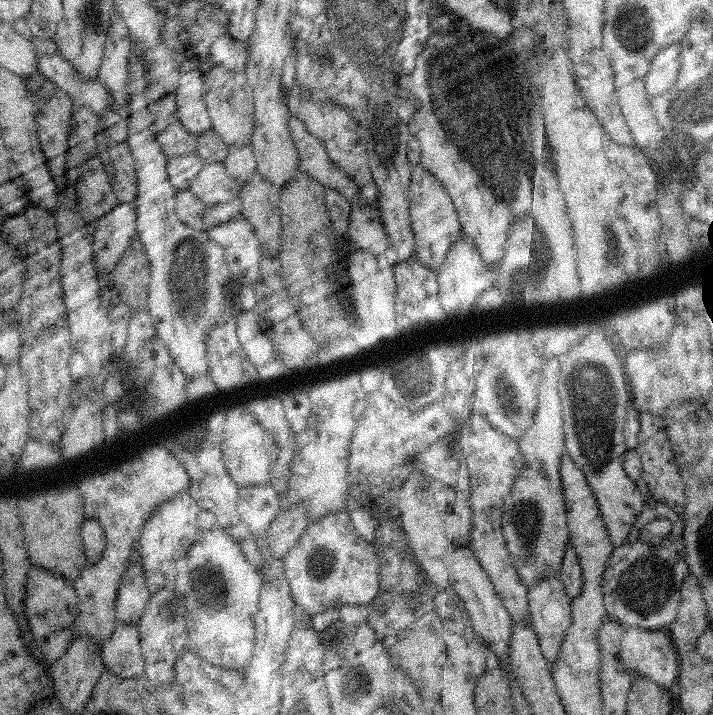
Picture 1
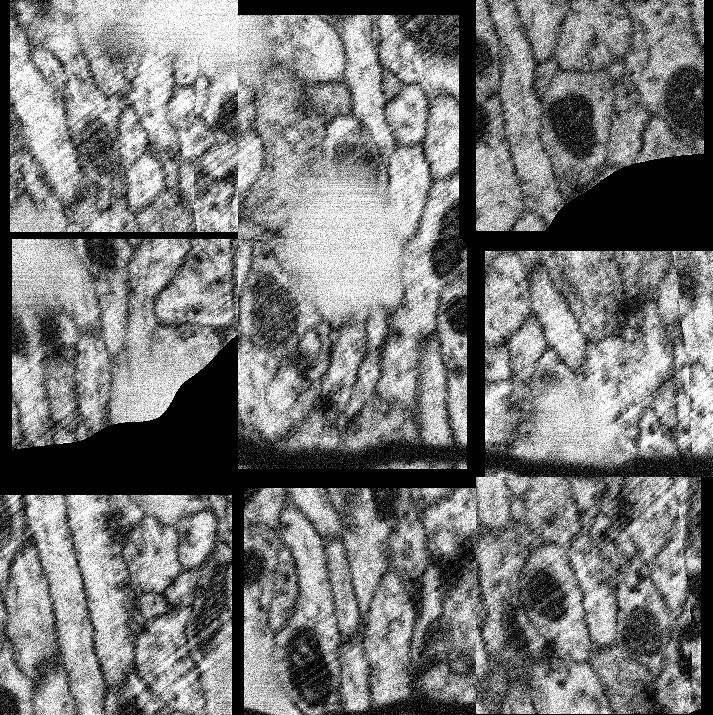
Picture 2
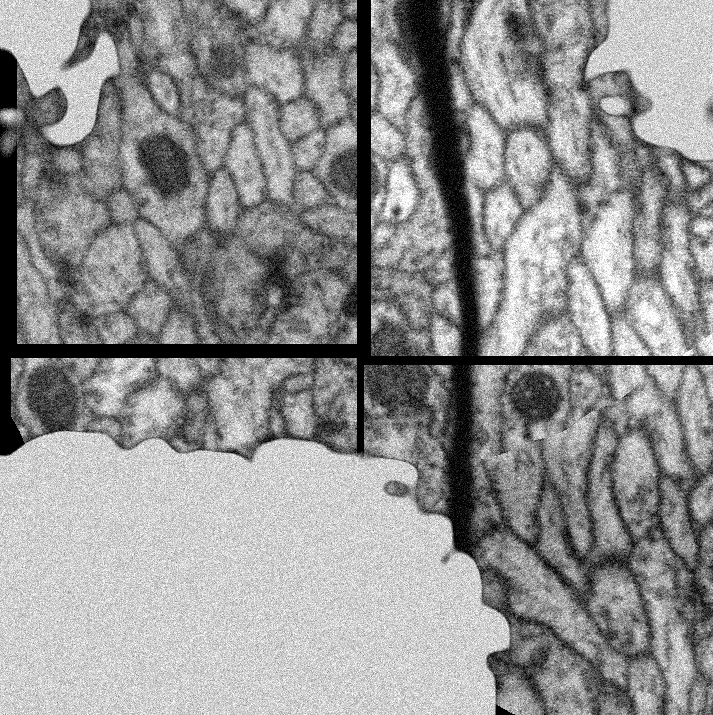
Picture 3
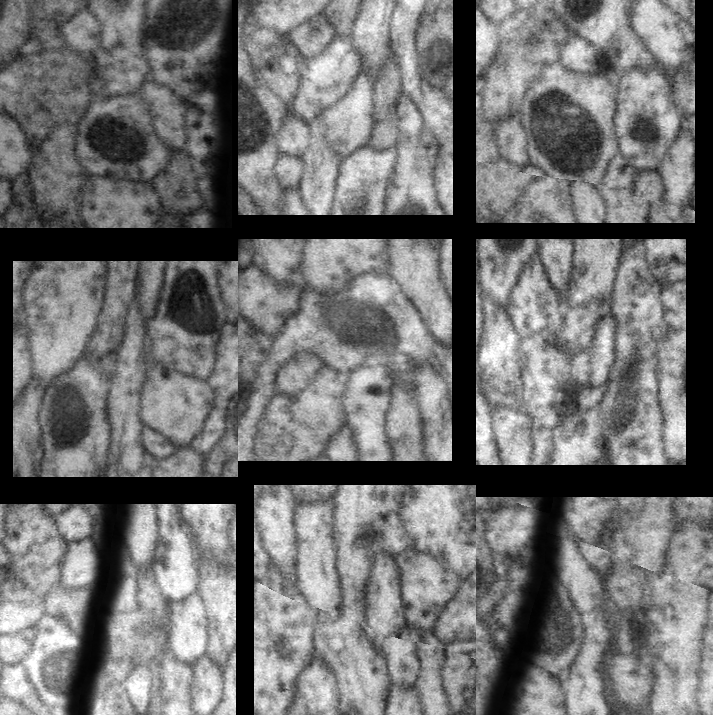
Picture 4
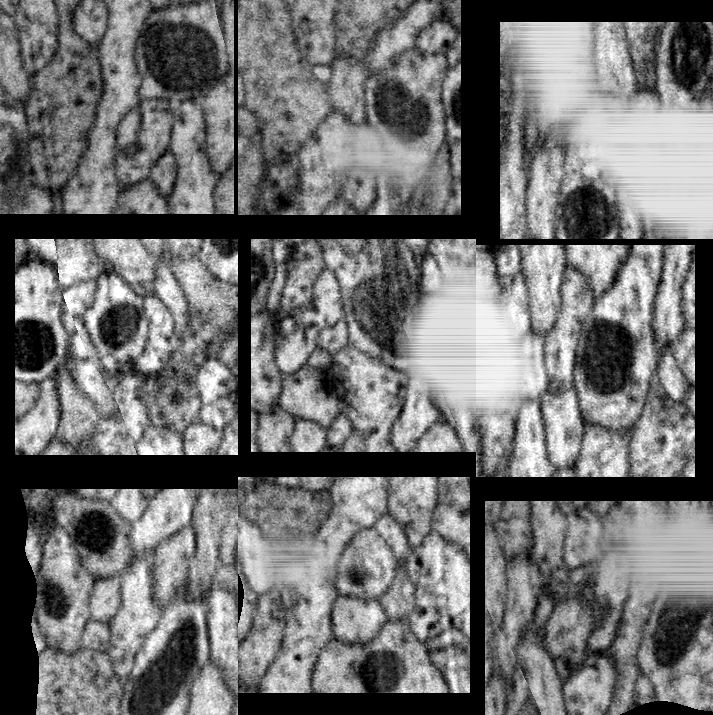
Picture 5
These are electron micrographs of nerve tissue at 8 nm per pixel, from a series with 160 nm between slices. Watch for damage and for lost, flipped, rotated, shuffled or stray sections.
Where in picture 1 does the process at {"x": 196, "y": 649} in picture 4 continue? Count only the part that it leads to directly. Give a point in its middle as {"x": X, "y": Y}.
{"x": 434, "y": 217}

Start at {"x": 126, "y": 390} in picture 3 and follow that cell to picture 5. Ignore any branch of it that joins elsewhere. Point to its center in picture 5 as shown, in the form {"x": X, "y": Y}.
{"x": 172, "y": 509}

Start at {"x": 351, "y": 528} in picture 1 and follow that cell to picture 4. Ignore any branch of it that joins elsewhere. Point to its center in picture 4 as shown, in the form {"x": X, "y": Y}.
{"x": 300, "y": 371}

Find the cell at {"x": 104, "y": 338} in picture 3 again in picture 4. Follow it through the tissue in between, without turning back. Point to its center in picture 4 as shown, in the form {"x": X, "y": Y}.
{"x": 312, "y": 37}

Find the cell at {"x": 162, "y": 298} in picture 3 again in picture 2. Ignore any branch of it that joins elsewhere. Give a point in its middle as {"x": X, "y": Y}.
{"x": 530, "y": 342}

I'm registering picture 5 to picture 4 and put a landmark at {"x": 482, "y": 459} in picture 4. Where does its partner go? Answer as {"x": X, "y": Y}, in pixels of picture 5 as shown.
{"x": 536, "y": 683}

